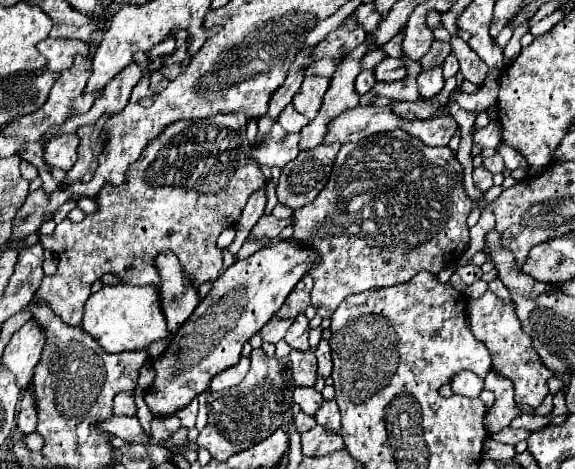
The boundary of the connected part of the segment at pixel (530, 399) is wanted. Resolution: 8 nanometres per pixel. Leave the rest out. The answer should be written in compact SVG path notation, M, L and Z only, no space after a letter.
M485 291L479 299L469 299L469 323L477 339L485 341L487 349L493 357L493 371L505 375L515 385L515 403L525 403L529 407L539 407L547 395L547 381L555 375L553 371L545 369L541 365L541 359L537 357L531 337L521 331L521 323L517 321L515 311L509 303L503 303L495 299L491 291Z

